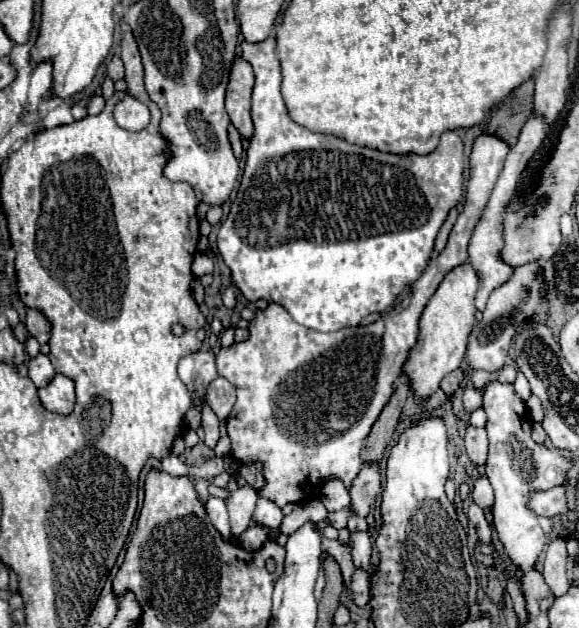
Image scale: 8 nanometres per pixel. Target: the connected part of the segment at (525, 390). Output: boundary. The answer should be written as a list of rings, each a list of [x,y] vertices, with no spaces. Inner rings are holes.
[[[517,371],[517,379],[515,379],[513,385],[515,385],[517,393],[521,393],[521,399],[527,401],[529,395],[531,395],[531,389],[529,389],[529,383],[527,383],[527,379],[525,379],[525,375],[521,371]]]

